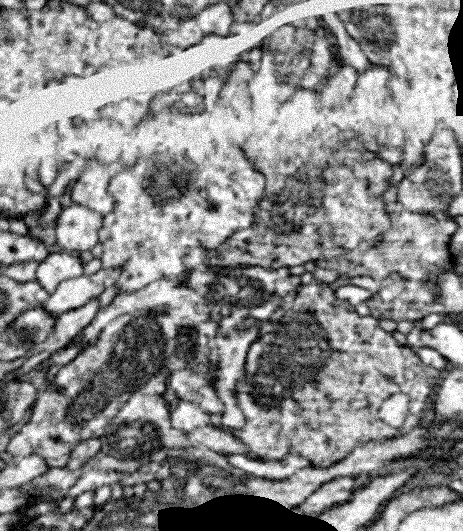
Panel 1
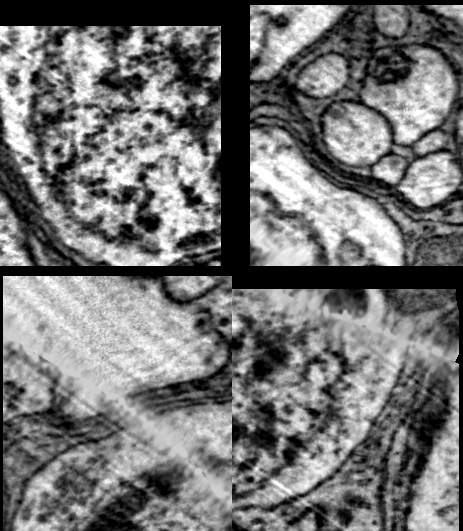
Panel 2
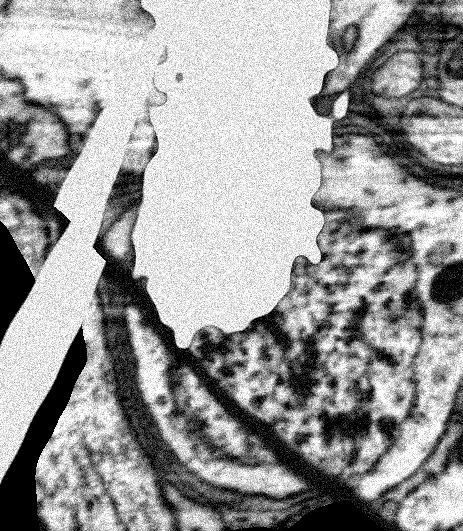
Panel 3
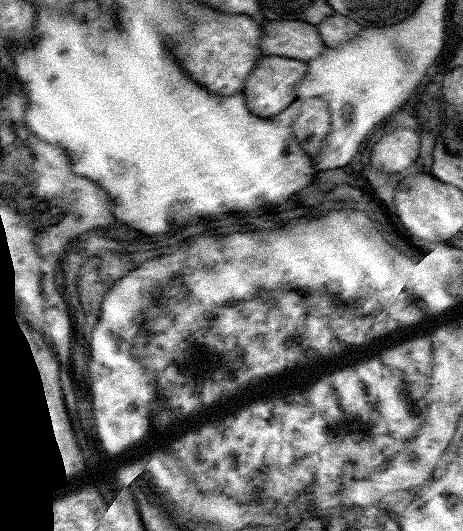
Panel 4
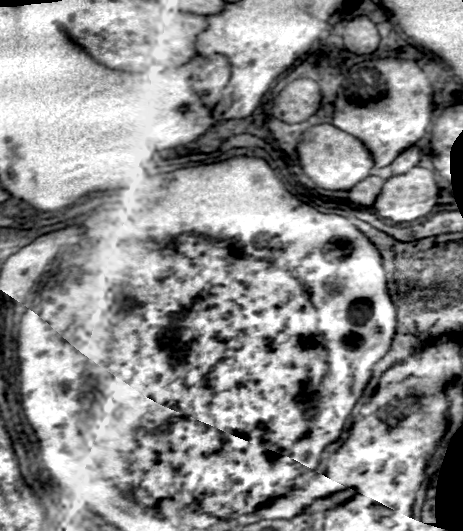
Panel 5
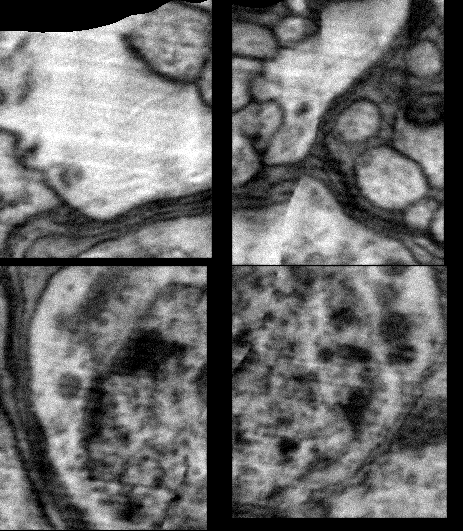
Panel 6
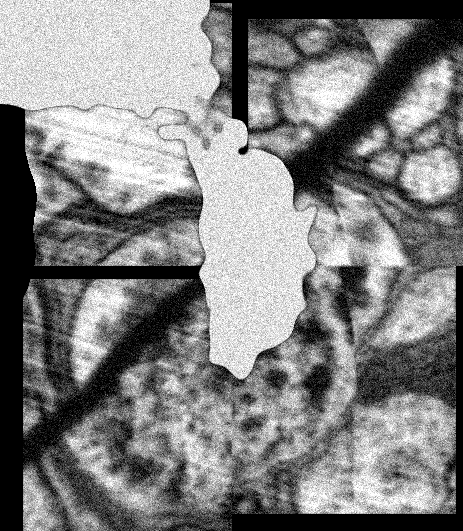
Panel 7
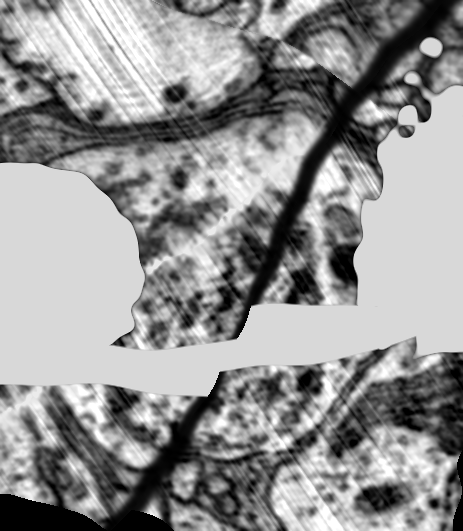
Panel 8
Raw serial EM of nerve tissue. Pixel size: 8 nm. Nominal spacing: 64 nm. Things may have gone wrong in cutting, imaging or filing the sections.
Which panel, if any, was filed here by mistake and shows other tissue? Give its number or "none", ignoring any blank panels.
1

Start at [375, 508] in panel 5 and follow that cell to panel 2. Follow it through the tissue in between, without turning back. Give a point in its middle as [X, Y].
[303, 530]

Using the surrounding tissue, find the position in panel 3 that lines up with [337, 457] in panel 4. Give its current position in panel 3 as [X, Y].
[335, 456]

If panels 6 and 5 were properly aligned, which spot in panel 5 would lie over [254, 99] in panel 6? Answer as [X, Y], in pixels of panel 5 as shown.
[199, 53]

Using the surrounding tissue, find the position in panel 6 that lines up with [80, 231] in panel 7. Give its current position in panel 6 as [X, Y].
[50, 231]

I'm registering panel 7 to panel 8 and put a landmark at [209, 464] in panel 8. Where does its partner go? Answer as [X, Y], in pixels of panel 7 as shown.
[236, 481]

